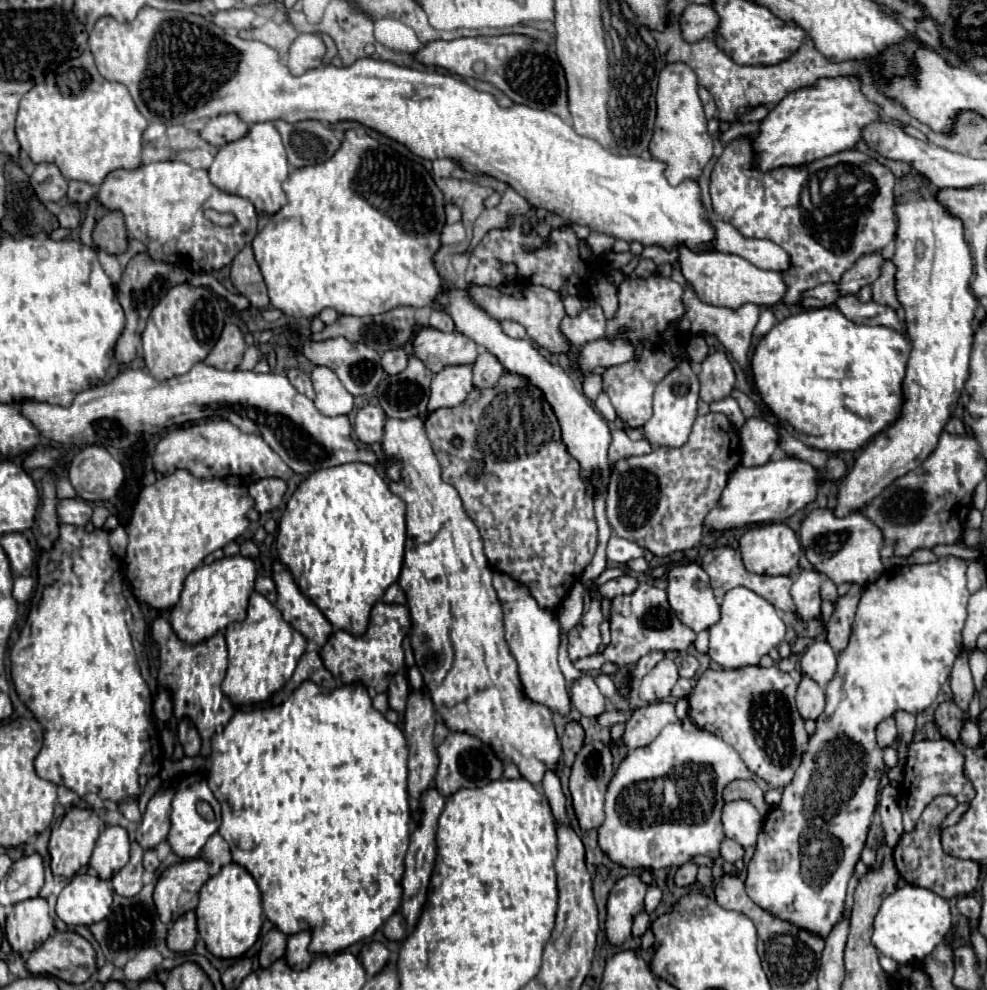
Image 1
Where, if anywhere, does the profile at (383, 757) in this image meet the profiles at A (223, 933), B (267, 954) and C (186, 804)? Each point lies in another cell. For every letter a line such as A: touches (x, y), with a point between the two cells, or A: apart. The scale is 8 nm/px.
A: touches (255, 882)
B: touches (281, 930)
C: touches (216, 799)

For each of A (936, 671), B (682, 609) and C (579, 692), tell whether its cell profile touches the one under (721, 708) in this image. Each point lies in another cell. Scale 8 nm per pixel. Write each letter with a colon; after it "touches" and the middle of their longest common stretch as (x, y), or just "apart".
A: touches (798, 764)
B: apart
C: apart

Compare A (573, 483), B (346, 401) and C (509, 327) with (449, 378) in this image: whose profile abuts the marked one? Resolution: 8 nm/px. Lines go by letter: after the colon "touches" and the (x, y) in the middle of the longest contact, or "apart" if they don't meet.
A: touches (451, 406)
B: apart
C: apart

